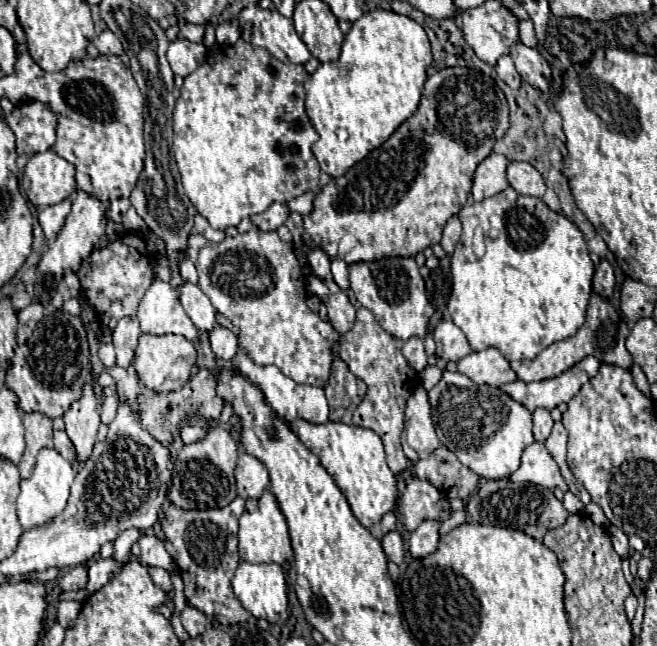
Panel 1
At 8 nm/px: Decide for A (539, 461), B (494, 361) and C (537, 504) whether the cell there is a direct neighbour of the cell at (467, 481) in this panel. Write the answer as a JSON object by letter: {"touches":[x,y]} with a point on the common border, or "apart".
{"A":"apart","B":"apart","C":{"touches":[476,490]}}

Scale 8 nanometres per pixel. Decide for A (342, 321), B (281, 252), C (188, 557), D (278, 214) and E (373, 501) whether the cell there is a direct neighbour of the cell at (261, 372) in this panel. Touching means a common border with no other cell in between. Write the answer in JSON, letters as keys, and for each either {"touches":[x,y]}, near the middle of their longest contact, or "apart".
{"A":"apart","B":{"touches":[279,370]},"C":"apart","D":"apart","E":{"touches":[308,421]}}

